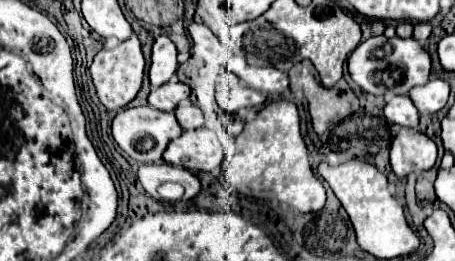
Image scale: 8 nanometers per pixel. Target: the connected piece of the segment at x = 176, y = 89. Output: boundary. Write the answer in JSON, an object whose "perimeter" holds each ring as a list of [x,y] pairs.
{"perimeter":[[[168,81],[148,95],[148,103],[162,111],[174,111],[176,105],[190,97],[190,87],[178,81]]]}

